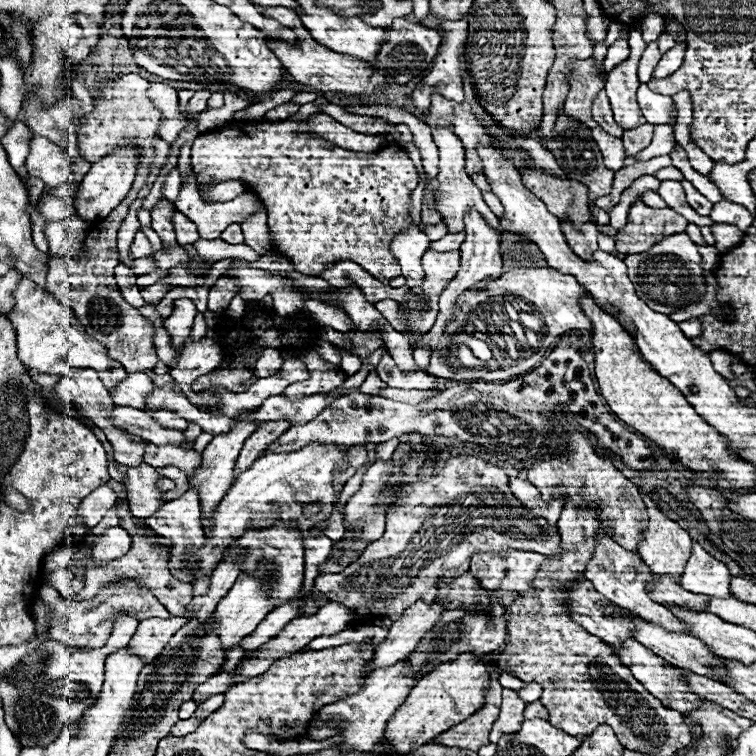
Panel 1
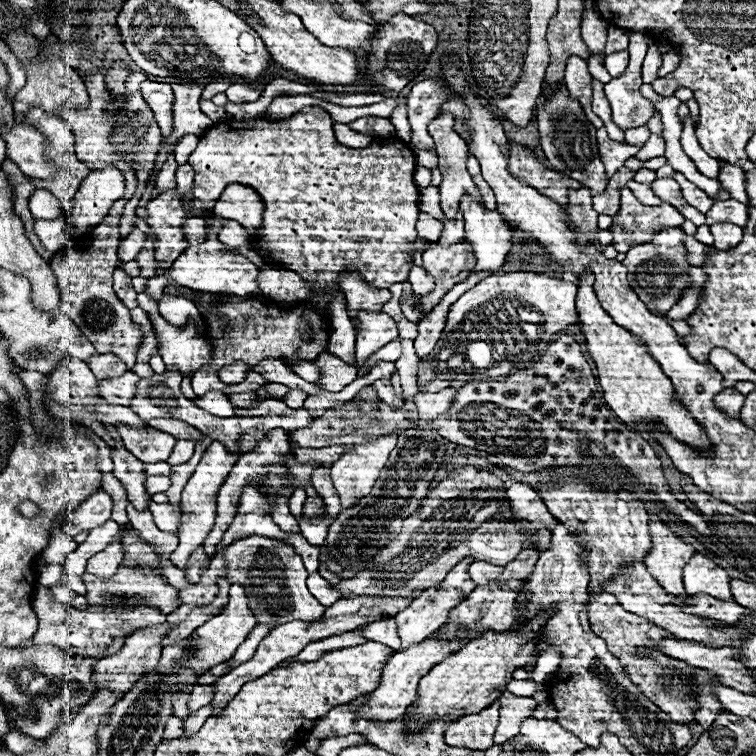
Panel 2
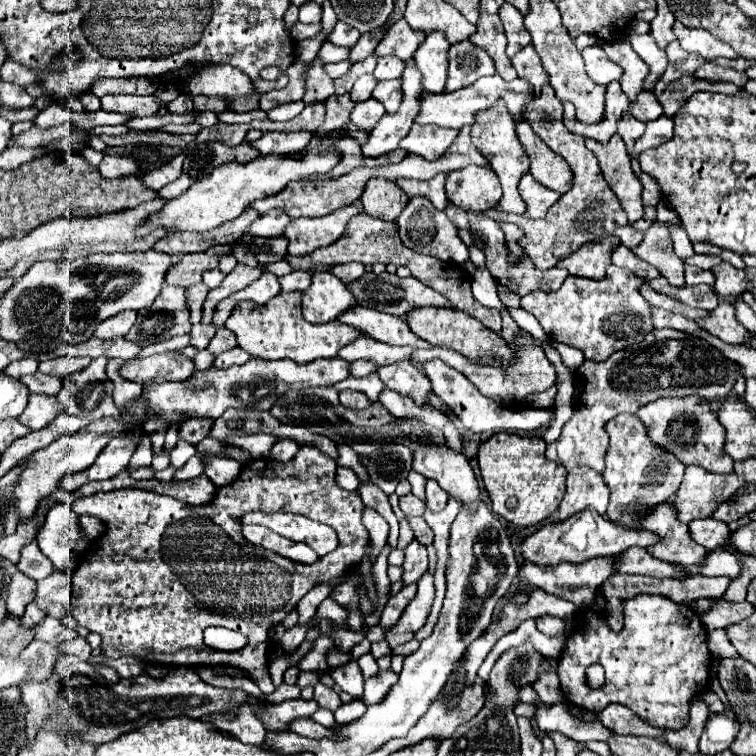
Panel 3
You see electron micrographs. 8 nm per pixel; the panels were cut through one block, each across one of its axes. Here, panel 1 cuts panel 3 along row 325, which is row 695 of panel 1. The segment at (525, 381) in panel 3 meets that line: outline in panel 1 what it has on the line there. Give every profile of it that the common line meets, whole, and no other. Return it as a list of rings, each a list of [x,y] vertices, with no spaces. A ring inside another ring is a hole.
[[[504,688],[502,706],[500,706],[500,716],[498,716],[498,726],[494,728],[494,744],[500,740],[500,736],[518,732],[518,728],[520,728],[520,724],[522,724],[522,720],[524,720],[524,718],[522,718],[524,708],[526,708],[526,702],[520,700],[514,690]]]

